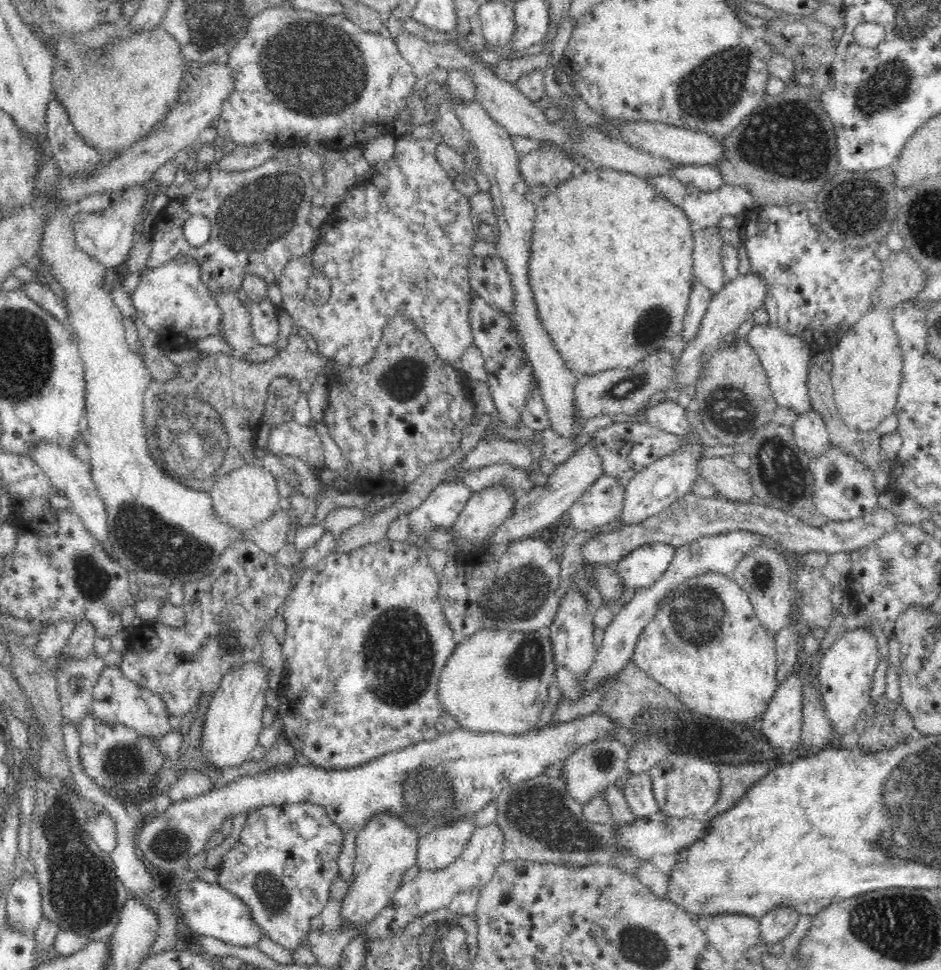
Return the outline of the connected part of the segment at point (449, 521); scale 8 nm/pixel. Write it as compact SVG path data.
M461 481L441 482L428 498L409 513L409 531L422 535L435 529L451 527L474 493Z

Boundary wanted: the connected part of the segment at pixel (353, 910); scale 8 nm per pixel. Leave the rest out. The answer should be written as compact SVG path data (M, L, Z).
M378 814L358 832L355 844L354 880L341 900L340 916L358 934L364 922L371 922L389 902L391 894L401 885L402 874L416 864L419 830L405 826L399 816Z

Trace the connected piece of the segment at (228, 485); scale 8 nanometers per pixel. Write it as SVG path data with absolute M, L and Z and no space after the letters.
M262 464L244 465L218 479L209 492L214 513L223 522L244 532L268 519L279 509L279 493L275 477Z

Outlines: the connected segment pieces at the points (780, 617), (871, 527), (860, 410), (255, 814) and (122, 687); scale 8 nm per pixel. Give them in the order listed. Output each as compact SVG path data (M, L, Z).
M760 544L748 550L747 556L736 566L733 579L748 593L757 619L762 629L770 633L782 631L788 624L790 606L794 603L794 571L795 568L786 562L786 558L777 550Z
M686 493L682 498L670 504L662 512L636 525L622 527L615 532L607 529L600 531L600 536L584 544L583 556L590 566L620 563L626 556L645 544L666 543L672 546L682 546L704 536L715 536L734 530L748 530L772 537L788 550L798 554L806 552L826 552L829 555L838 552L851 552L882 539L886 534L893 532L900 524L894 513L879 505L874 512L866 513L864 517L848 522L830 521L822 527L810 527L800 519L781 509L734 502L719 496L702 498L693 493Z
M870 310L829 350L832 359L831 376L834 400L842 420L851 428L861 432L874 431L880 422L894 412L902 380L903 352L893 327L890 310Z
M313 802L262 806L248 814L239 840L233 849L226 852L220 864L217 883L244 901L264 936L294 952L306 935L313 933L310 919L319 916L328 904L330 884L340 876L336 862L342 842L344 834L341 828L328 818L321 806Z
M106 666L96 682L91 700L94 717L102 721L114 721L114 724L126 725L144 737L162 738L172 726L168 721L167 704L153 692L142 688L137 682L126 678L119 667Z

